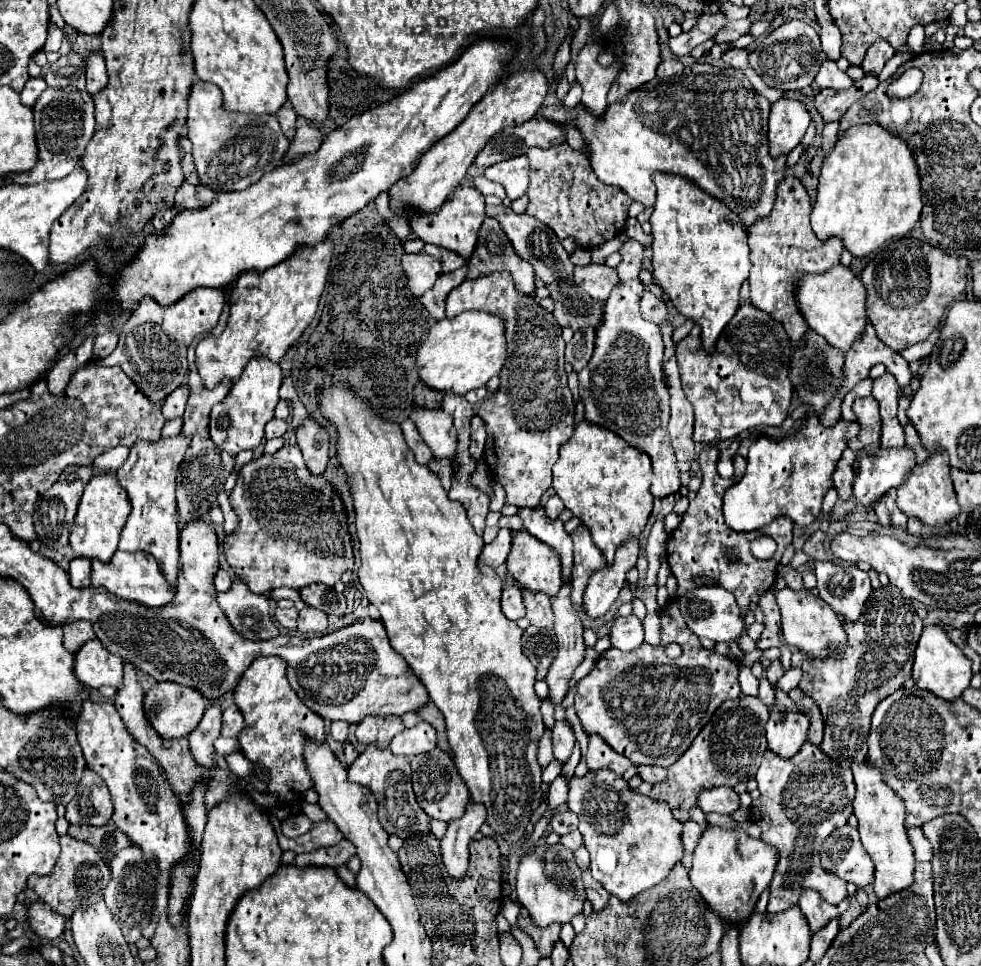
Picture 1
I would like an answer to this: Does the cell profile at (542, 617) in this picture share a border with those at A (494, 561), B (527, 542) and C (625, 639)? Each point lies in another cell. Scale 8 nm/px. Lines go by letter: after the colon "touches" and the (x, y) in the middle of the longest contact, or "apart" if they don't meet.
A: apart
B: touches (536, 591)
C: apart

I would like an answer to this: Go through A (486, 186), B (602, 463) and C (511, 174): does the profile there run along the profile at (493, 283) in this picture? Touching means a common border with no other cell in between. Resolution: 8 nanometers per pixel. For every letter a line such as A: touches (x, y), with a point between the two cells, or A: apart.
A: apart
B: touches (559, 454)
C: apart

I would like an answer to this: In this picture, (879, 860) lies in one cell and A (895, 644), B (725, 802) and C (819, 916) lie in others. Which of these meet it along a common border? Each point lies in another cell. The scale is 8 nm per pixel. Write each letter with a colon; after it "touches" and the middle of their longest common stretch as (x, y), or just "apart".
A: touches (856, 763)
B: apart
C: apart

